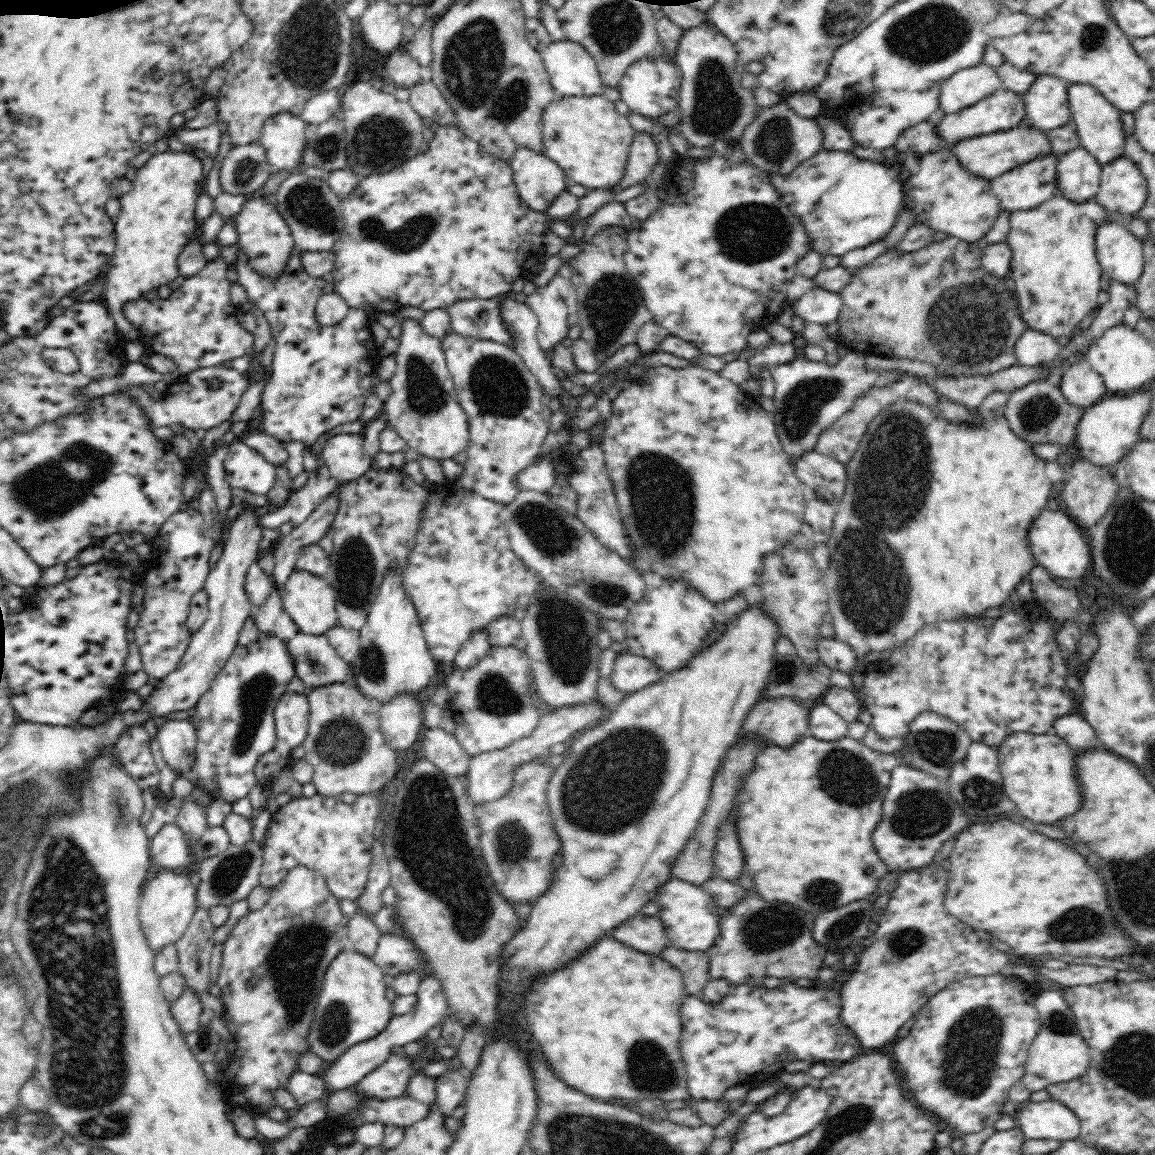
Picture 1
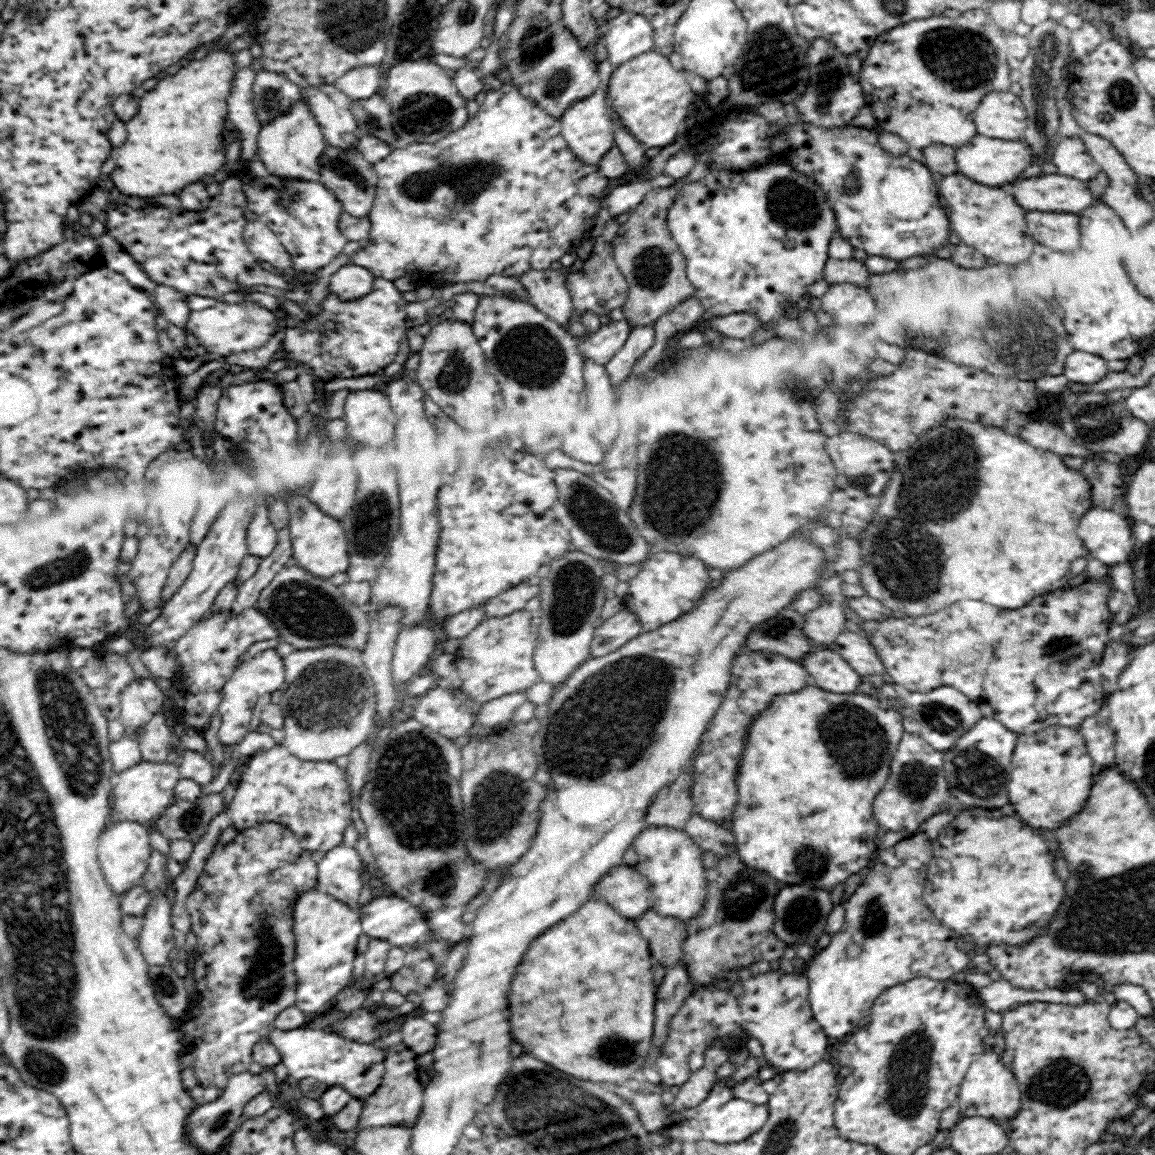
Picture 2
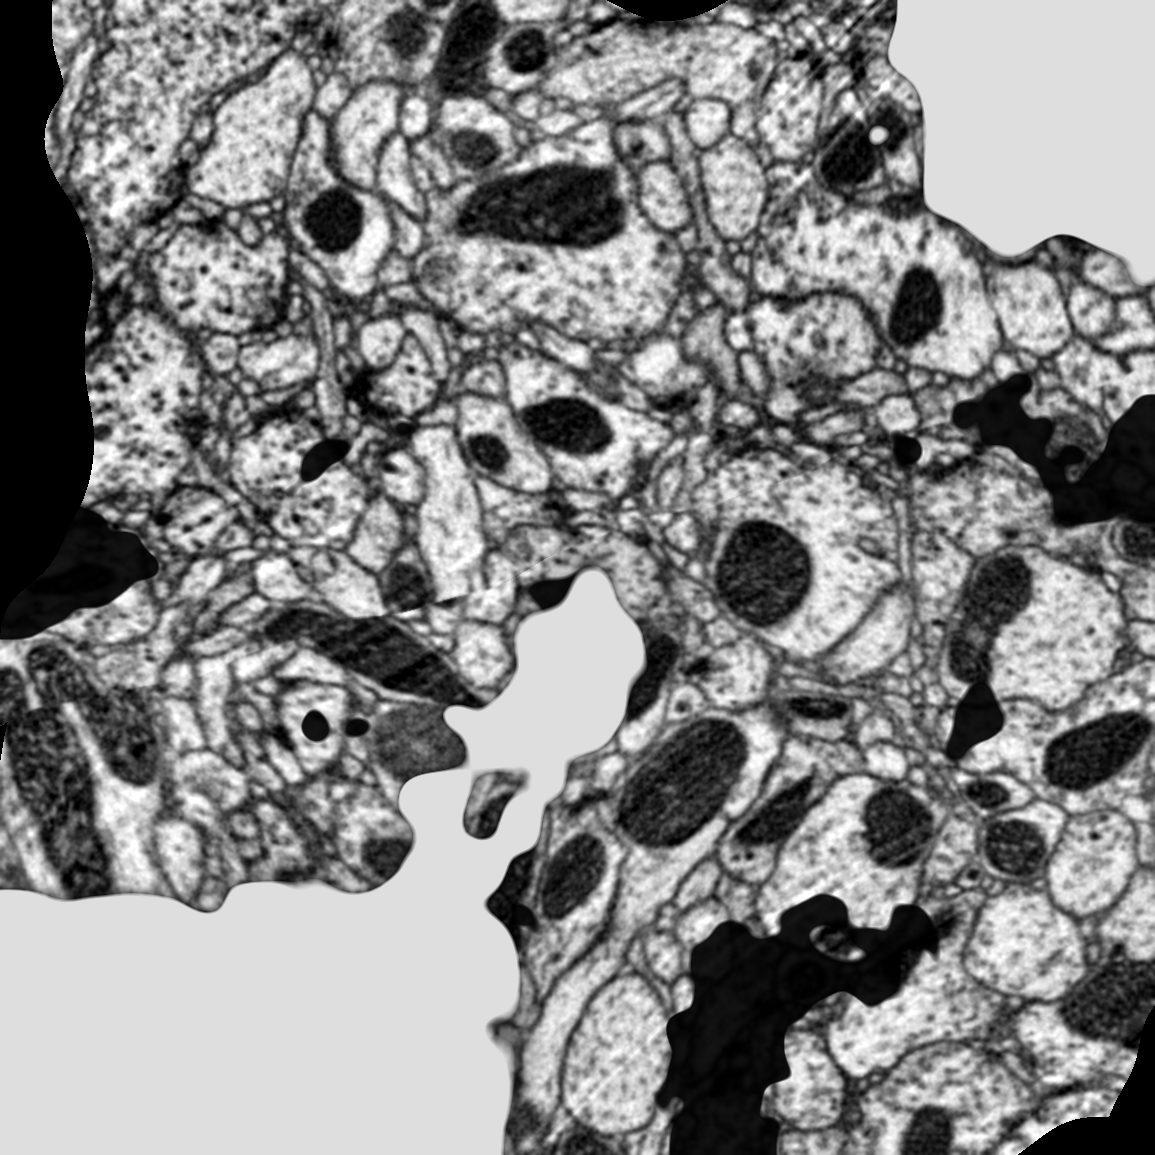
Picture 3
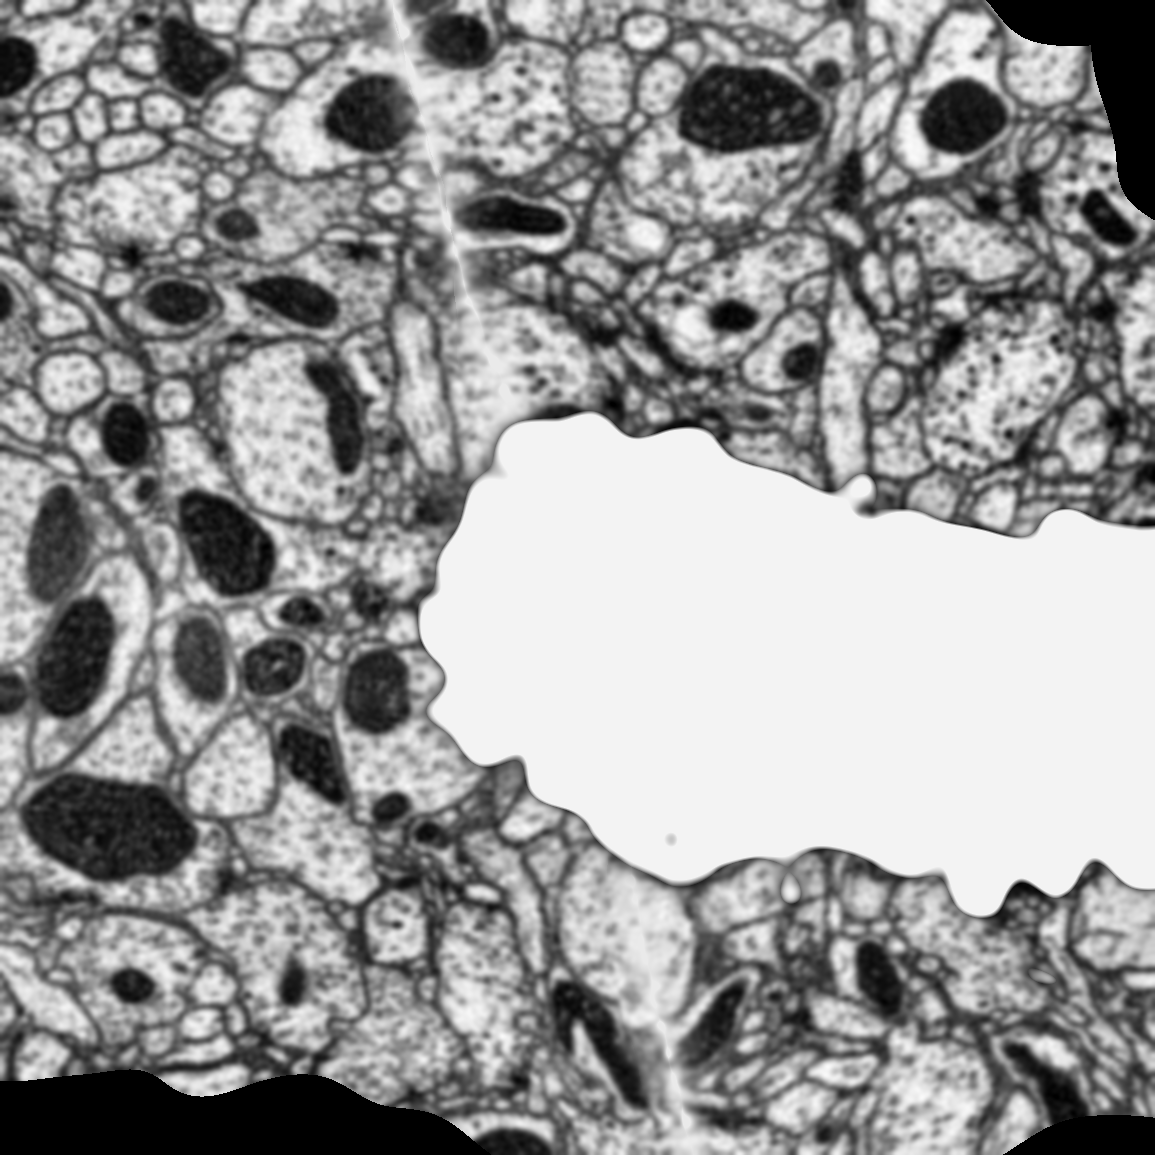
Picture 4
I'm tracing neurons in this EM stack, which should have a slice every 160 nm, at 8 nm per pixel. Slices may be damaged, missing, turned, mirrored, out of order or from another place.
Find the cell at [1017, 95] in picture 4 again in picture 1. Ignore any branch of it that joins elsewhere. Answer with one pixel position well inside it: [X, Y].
[159, 220]

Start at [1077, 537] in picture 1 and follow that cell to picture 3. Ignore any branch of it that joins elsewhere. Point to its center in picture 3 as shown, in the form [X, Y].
[1152, 638]

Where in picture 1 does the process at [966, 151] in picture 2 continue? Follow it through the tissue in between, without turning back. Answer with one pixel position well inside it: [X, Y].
[1000, 111]

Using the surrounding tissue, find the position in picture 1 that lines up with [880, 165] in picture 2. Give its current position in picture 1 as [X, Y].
[838, 174]

